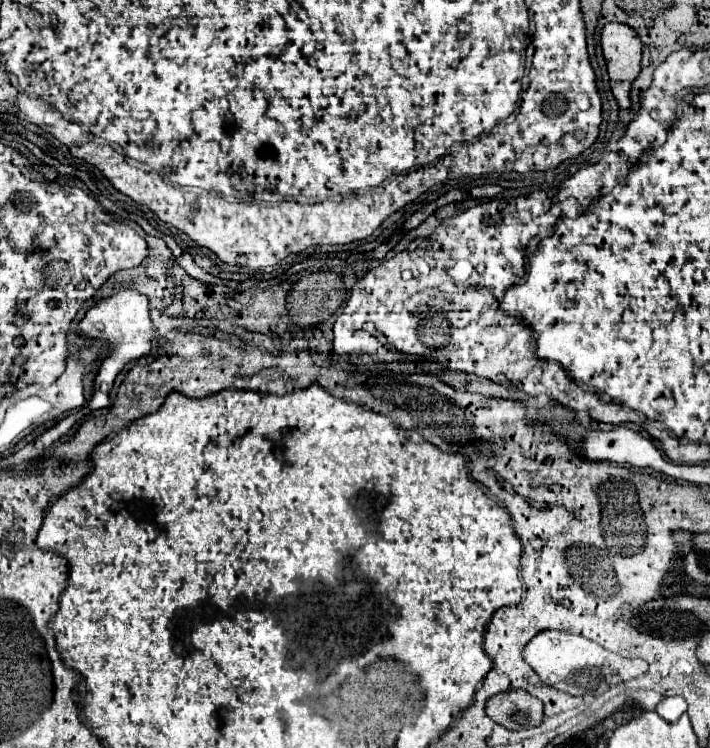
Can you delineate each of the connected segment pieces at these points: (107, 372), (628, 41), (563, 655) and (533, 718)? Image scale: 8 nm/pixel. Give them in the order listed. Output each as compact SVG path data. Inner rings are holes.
M134 289L118 291L112 297L102 299L98 305L94 305L86 313L86 317L78 325L78 333L86 335L86 337L108 341L112 345L110 355L102 361L102 365L98 369L92 401L87 403L84 409L94 411L94 409L108 407L110 405L110 389L114 385L116 375L124 369L126 363L130 363L132 359L140 359L152 351L152 337L156 335L156 329L154 329L154 323L150 319L150 299Z
M608 23L600 33L602 55L610 75L610 89L620 109L630 107L630 85L640 71L642 43L636 31L624 23Z
M542 631L540 635L536 635L526 645L524 659L534 671L538 671L538 677L546 685L570 695L580 695L580 697L602 695L608 691L608 687L616 687L648 671L648 663L642 659L626 659L626 657L614 655L590 639L564 633L564 631Z
M514 689L494 695L486 703L486 713L502 727L516 731L516 729L538 727L544 717L544 707L538 697L530 695L528 691Z

